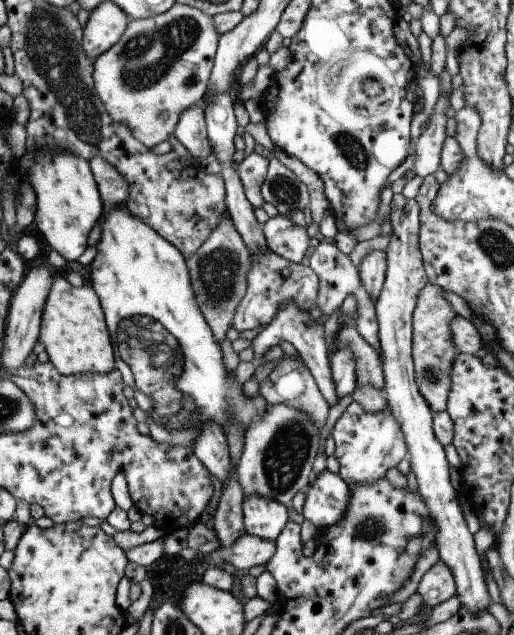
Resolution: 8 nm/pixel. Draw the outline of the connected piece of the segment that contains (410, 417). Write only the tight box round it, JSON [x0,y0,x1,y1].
[373,193,490,616]

